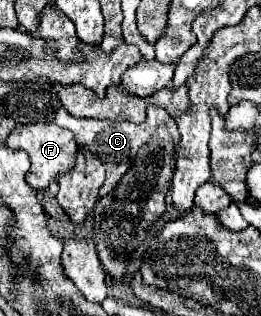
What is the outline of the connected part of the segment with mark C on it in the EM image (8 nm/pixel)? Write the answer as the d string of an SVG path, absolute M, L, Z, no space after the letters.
M152 105L148 107L146 121L140 123L140 125L136 125L132 121L124 121L124 119L122 121L114 121L114 119L84 119L84 117L74 117L64 107L56 111L54 123L58 123L60 127L70 129L76 135L76 143L86 143L90 147L92 155L98 157L100 161L104 161L104 165L106 165L106 181L100 187L100 197L108 195L120 183L122 175L130 169L132 159L138 153L140 145L144 145L148 141L148 137L152 135L159 125L165 125L169 129L169 133L172 133L172 141L176 145L179 145L180 142L180 134L178 129L176 129L176 121L170 117L166 109Z

